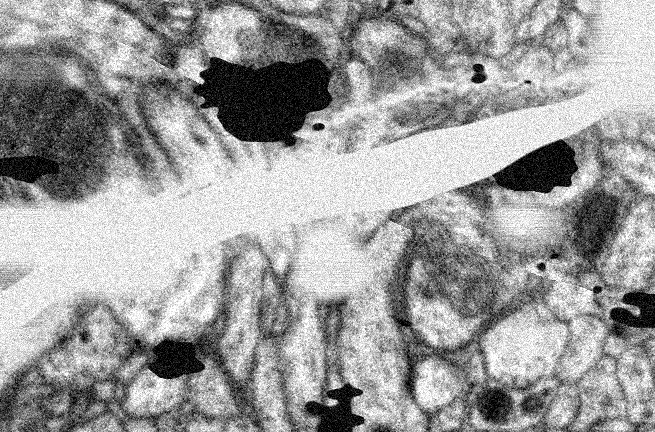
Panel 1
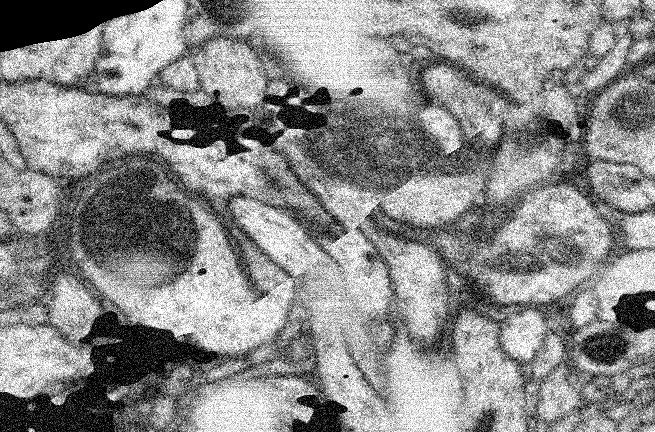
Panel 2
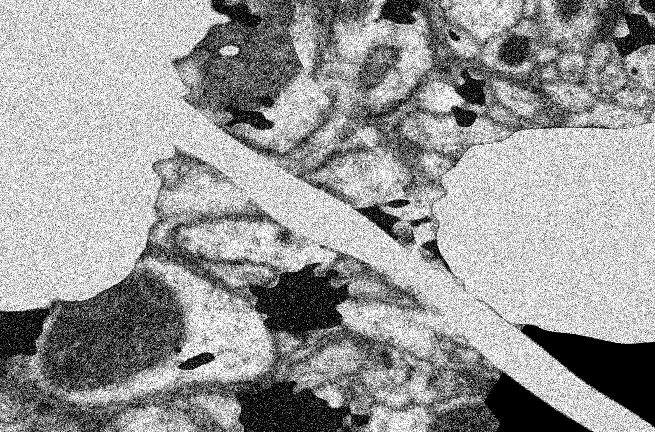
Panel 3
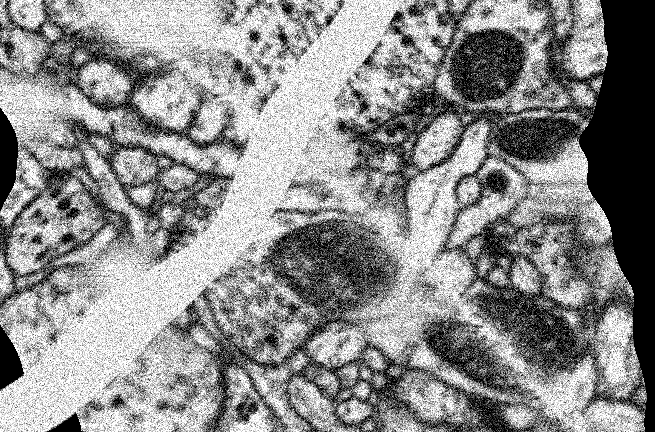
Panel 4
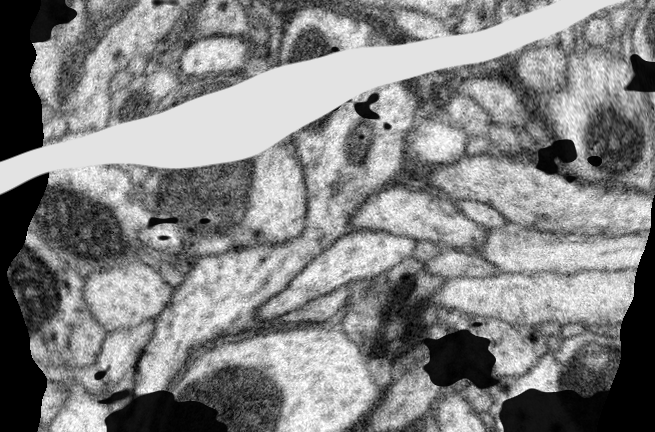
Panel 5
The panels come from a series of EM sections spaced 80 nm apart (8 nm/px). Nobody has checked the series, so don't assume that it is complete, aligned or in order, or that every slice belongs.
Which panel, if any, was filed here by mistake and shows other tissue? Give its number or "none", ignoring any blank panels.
4

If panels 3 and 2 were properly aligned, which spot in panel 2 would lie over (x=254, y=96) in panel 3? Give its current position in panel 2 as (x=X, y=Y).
(x=348, y=169)

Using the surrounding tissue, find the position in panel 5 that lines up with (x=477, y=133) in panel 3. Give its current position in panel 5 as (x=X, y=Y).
(x=499, y=177)

